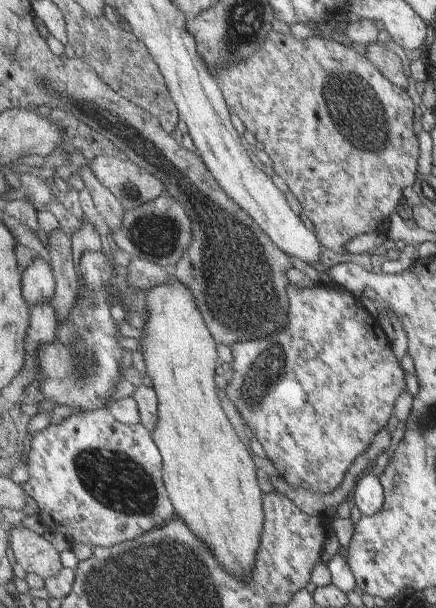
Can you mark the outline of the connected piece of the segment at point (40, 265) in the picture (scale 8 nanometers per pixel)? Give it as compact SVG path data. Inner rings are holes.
M38 256L24 272L24 294L30 310L38 303L48 303L53 297L53 271Z

